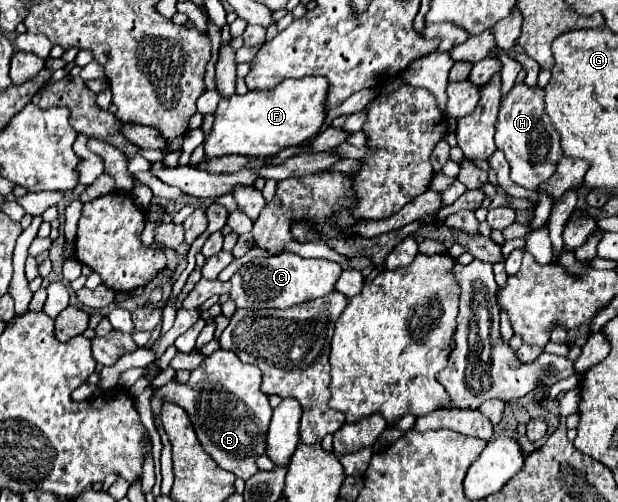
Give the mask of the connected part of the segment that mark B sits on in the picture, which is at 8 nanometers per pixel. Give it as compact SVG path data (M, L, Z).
M218 349L204 363L192 371L186 383L170 379L154 391L156 397L176 403L190 415L194 431L206 453L226 471L248 481L258 473L256 459L266 455L266 435L272 419L268 395L260 391L262 373L254 365L242 363L232 351Z

